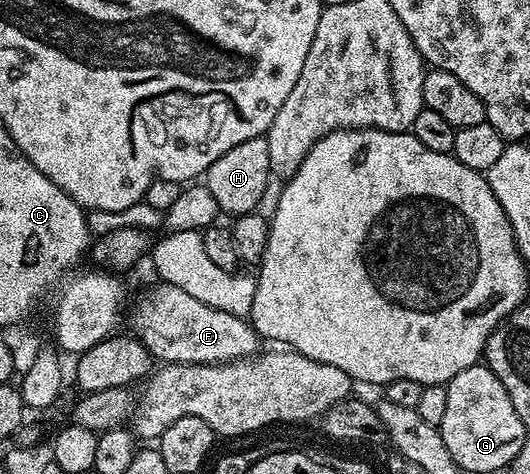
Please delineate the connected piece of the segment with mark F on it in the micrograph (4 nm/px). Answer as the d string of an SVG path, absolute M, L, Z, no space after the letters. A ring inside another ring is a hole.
M157 282L146 296L138 298L133 308L133 328L136 339L154 361L165 364L223 364L230 360L244 360L258 351L259 337L246 317L227 314L227 310L215 310L215 306L207 306L207 302L199 302L199 298L191 298L191 294L179 290L179 286L164 282Z

